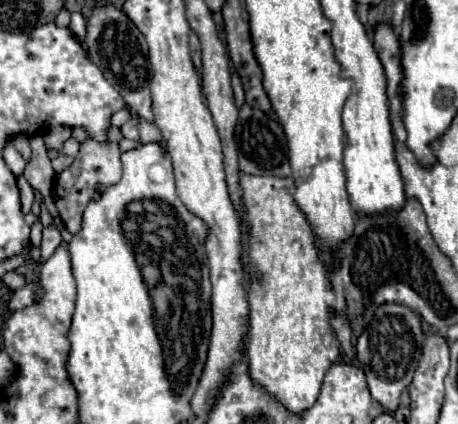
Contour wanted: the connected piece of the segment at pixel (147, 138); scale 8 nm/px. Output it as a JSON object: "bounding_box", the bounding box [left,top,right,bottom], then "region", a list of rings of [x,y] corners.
{"bounding_box":[138,118,164,148],"region":[[[138,118],[140,120],[140,142],[142,144],[150,144],[150,142],[156,142],[156,144],[160,144],[162,148],[164,148],[164,138],[162,138],[162,134],[160,134],[160,130],[156,128],[156,124],[148,124],[146,120],[142,120],[142,118]]]}

